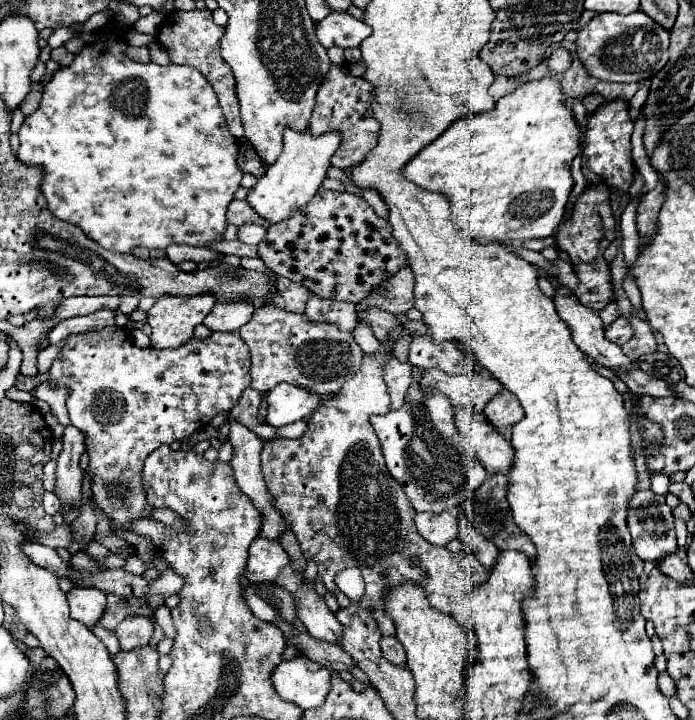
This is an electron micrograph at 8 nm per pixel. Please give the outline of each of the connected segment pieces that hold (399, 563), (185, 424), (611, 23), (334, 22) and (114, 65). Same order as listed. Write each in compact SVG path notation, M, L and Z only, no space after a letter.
M365 355L361 369L343 383L341 393L321 403L313 419L309 419L309 429L301 439L265 441L265 447L261 451L261 465L265 485L275 509L297 535L305 559L317 563L317 575L325 583L327 591L337 597L341 607L349 607L351 599L345 597L335 585L335 573L357 567L365 581L365 595L361 597L359 605L371 611L383 635L395 635L393 621L383 611L385 589L401 581L415 581L425 587L431 607L451 615L453 607L459 605L461 599L465 599L465 595L469 595L469 591L477 587L477 583L483 583L483 579L489 577L489 569L483 567L471 551L461 551L453 555L445 547L433 547L431 543L425 543L425 539L421 539L413 523L417 511L411 507L401 485L391 477L379 447L379 439L369 421L371 415L385 415L389 411L389 393L381 379L383 359L385 355Z
M103 327L97 331L87 331L87 333L71 333L63 339L63 347L59 349L57 359L53 361L51 369L49 369L49 379L47 379L53 387L67 387L69 389L69 397L67 397L67 409L69 409L69 417L71 417L71 425L75 425L79 431L85 433L85 439L89 445L87 453L89 453L89 473L93 473L93 497L95 503L105 511L105 515L109 519L115 519L119 525L123 525L125 529L129 529L129 519L133 519L133 515L141 515L141 507L145 505L145 493L141 491L141 463L147 459L147 455L151 451L155 451L159 445L167 443L171 445L175 439L187 439L193 435L193 431L197 431L201 425L207 425L215 413L219 411L231 411L231 407L237 403L237 399L241 397L241 393L249 387L249 349L245 347L243 339L237 333L221 333L215 331L211 333L211 337L207 339L195 339L191 337L187 343L183 343L177 349L139 349L135 347L131 335L127 329L123 327Z
M643 11L629 15L599 13L583 29L575 31L575 53L589 77L597 81L645 81L669 61L669 33Z
M327 15L323 21L317 23L317 39L323 47L359 47L363 39L371 35L369 27L365 27L363 21L347 15Z
M109 23L103 27L103 39L95 43L87 43L73 59L71 65L61 67L53 73L51 81L43 89L43 99L37 107L37 111L29 117L25 117L21 129L19 129L19 151L17 157L25 165L39 165L43 167L43 195L47 199L49 211L67 223L77 225L89 239L105 247L113 253L131 253L135 247L147 247L147 249L167 249L169 245L191 245L191 247L211 247L217 241L223 241L223 233L227 229L227 205L235 199L235 191L241 187L243 171L237 165L239 147L237 139L229 133L225 117L221 113L221 107L217 103L217 95L211 87L211 83L197 71L195 67L187 65L155 65L155 63L135 63L131 61L125 51L129 49L127 33L117 31L115 23Z

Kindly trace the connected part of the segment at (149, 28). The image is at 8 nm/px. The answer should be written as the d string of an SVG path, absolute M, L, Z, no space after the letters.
M153 11L151 15L147 15L147 17L141 17L141 19L139 19L139 21L133 25L133 29L135 29L135 31L139 31L139 33L157 35L157 29L159 29L161 21L163 21L163 17L161 17L157 11Z

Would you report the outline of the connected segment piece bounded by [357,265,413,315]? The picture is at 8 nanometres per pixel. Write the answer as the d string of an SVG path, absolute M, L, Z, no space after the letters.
M403 265L395 275L385 279L379 287L375 287L363 301L357 303L357 311L365 311L369 307L379 307L393 315L401 315L413 307L413 271L409 265Z

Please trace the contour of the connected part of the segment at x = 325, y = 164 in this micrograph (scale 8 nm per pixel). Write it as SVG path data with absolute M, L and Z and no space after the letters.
M287 127L283 131L283 143L285 149L279 155L279 159L267 169L267 173L257 181L257 185L251 189L247 201L249 205L267 221L279 223L281 219L287 219L293 211L309 203L317 189L321 187L327 169L331 167L331 157L341 145L341 135L337 131L327 131L323 135L311 135L309 129L297 131L293 127Z

